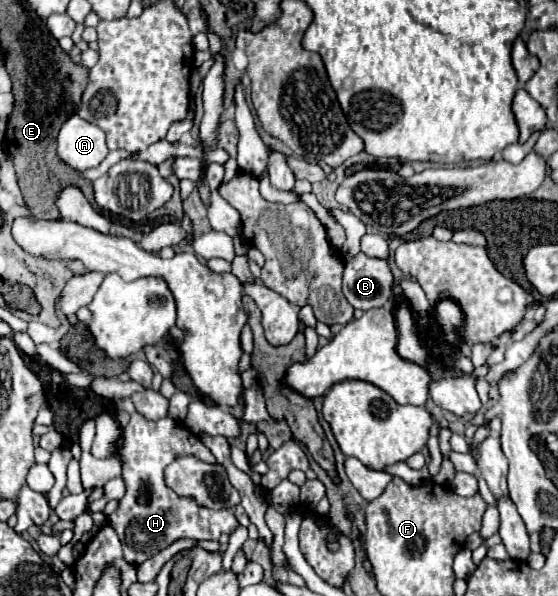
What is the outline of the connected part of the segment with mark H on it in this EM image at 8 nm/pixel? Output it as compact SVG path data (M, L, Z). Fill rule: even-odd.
M132 413L130 423L122 431L124 431L124 439L120 445L120 459L122 459L122 479L126 483L126 495L118 501L118 509L108 517L108 523L118 533L124 549L124 559L128 563L140 565L144 563L144 559L150 559L152 555L156 555L156 551L162 551L164 547L168 547L168 543L182 537L196 539L196 541L200 539L218 541L222 533L230 535L240 525L232 509L208 511L192 503L192 499L180 499L178 495L172 495L172 491L168 491L162 471L174 457L196 455L198 459L204 459L208 463L216 461L214 455L202 445L202 441L194 433L190 433L184 425L180 427L182 433L178 437L178 443L176 439L170 439L174 433L174 425L168 425L168 417L150 421L150 419L144 419L140 413ZM158 433L164 435L162 437L164 441L158 439ZM160 443L166 443L168 447L158 447Z

